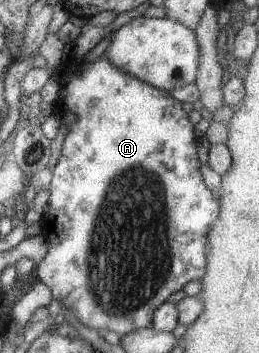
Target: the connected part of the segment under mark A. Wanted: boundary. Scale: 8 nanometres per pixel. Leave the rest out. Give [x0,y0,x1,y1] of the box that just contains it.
[35,55,219,336]

